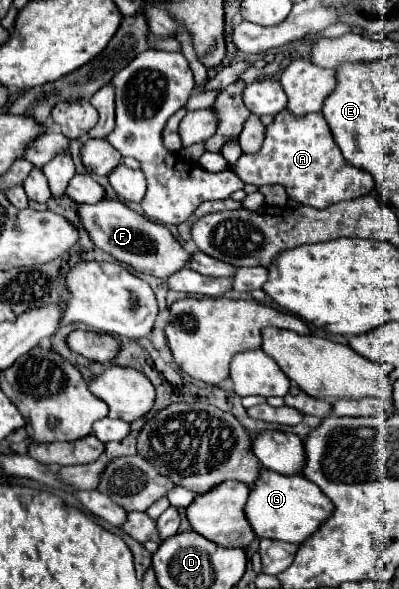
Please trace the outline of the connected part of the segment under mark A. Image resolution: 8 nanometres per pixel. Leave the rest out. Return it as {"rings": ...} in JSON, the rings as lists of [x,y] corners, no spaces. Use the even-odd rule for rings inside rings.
{"rings":[[[285,111],[277,113],[275,121],[265,131],[263,147],[253,155],[243,153],[231,171],[243,183],[255,187],[279,183],[285,187],[289,199],[317,209],[367,195],[375,189],[373,177],[367,171],[355,169],[345,161],[323,113],[313,113],[305,119],[293,119],[293,115],[285,115]]]}

